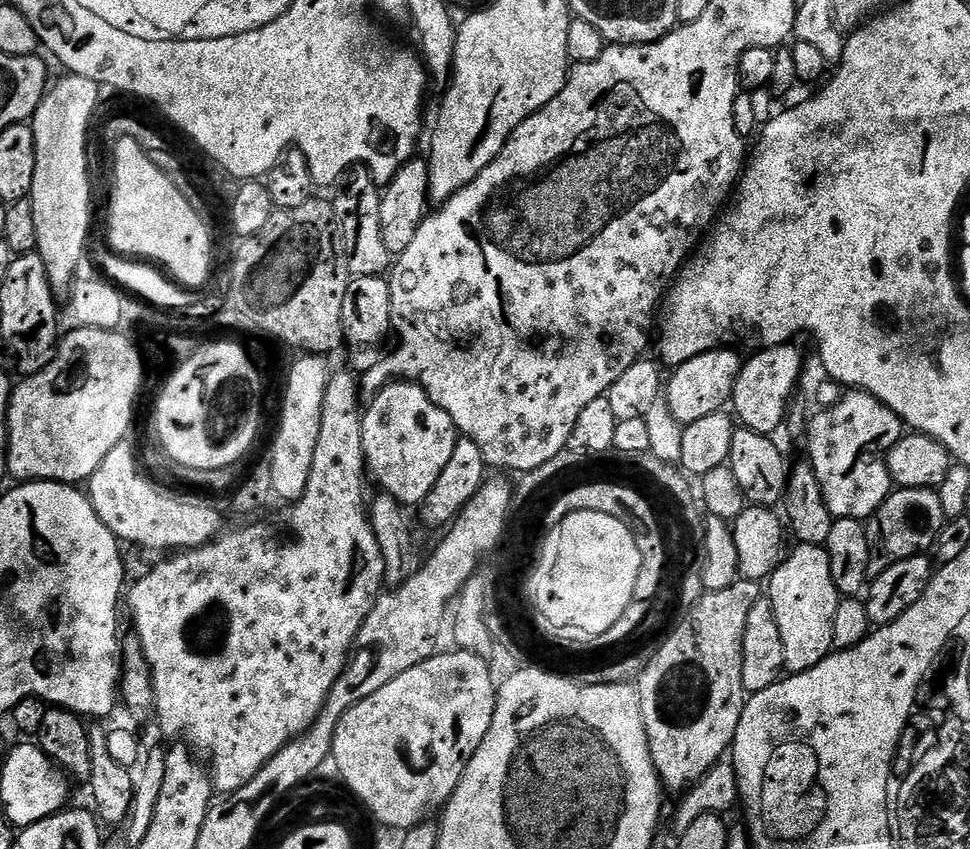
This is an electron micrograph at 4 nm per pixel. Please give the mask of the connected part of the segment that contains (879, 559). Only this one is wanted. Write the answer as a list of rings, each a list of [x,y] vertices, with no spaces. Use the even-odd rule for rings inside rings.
[[[896,488],[889,492],[880,509],[866,524],[870,542],[869,577],[882,574],[882,570],[894,566],[894,562],[902,562],[902,558],[914,558],[927,553],[935,545],[945,523],[942,498],[939,497],[937,489]]]

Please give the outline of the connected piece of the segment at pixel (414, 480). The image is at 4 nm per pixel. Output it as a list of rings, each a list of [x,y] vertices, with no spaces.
[[[395,379],[384,385],[362,416],[364,463],[369,477],[381,484],[383,491],[405,506],[419,506],[434,490],[438,474],[446,470],[458,433],[450,414],[442,410],[421,384]]]

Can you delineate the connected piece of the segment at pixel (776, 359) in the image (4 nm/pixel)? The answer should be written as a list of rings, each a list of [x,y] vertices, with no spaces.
[[[792,342],[772,344],[753,351],[752,357],[743,361],[730,404],[731,407],[736,407],[735,419],[752,432],[772,436],[782,428],[789,415],[790,405],[793,403],[792,395],[796,392],[796,383],[799,382],[800,371],[804,368],[804,360],[794,345]]]

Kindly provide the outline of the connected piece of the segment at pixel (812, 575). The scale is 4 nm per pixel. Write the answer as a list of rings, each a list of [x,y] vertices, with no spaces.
[[[802,543],[795,547],[781,559],[766,584],[766,596],[774,606],[774,618],[778,618],[782,634],[784,666],[792,674],[818,666],[833,651],[834,610],[842,599],[830,574],[827,547]]]

